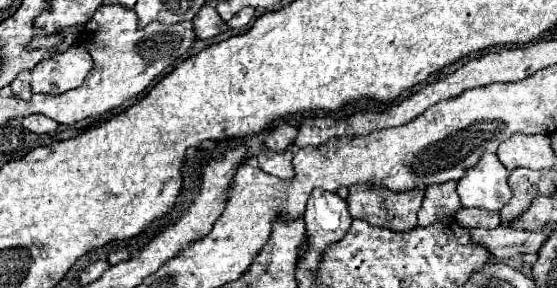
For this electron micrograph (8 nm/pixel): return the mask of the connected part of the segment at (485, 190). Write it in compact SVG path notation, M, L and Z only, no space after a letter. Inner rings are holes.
M484 153L474 167L458 181L458 195L464 207L500 211L510 201L508 169L496 159L496 153Z

